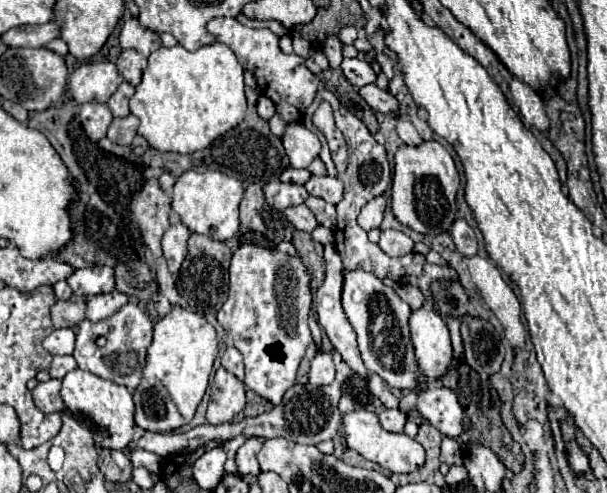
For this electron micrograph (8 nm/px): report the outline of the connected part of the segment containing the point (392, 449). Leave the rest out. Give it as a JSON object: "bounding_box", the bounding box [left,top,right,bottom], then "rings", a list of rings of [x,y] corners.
{"bounding_box":[344,407,426,474],"rings":[[[358,407],[352,414],[344,416],[344,434],[346,434],[348,448],[360,452],[366,460],[376,462],[376,464],[380,464],[382,468],[386,468],[386,470],[390,470],[394,474],[414,472],[426,460],[424,448],[414,438],[410,438],[410,436],[402,434],[402,432],[394,434],[394,432],[384,430],[380,426],[380,422],[378,422],[378,416],[374,412],[368,412],[364,407]]]}

